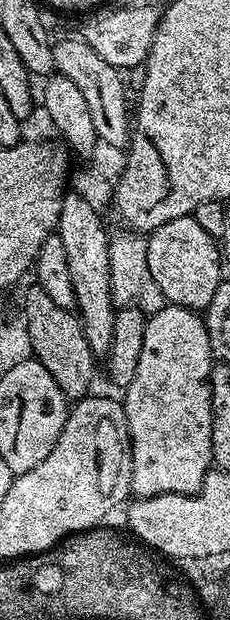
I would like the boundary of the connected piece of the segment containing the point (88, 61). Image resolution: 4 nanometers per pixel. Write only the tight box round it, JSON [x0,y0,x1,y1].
[53,38,131,149]

